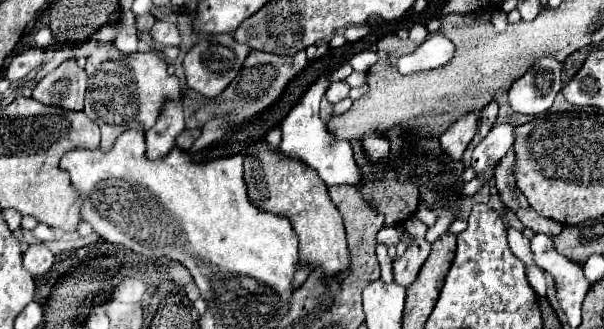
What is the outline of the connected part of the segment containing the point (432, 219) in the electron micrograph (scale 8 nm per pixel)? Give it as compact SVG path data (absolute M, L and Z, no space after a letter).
M420 203L417 208L417 218L423 222L427 227L432 227L436 222L437 215L435 211L426 207L423 203Z

